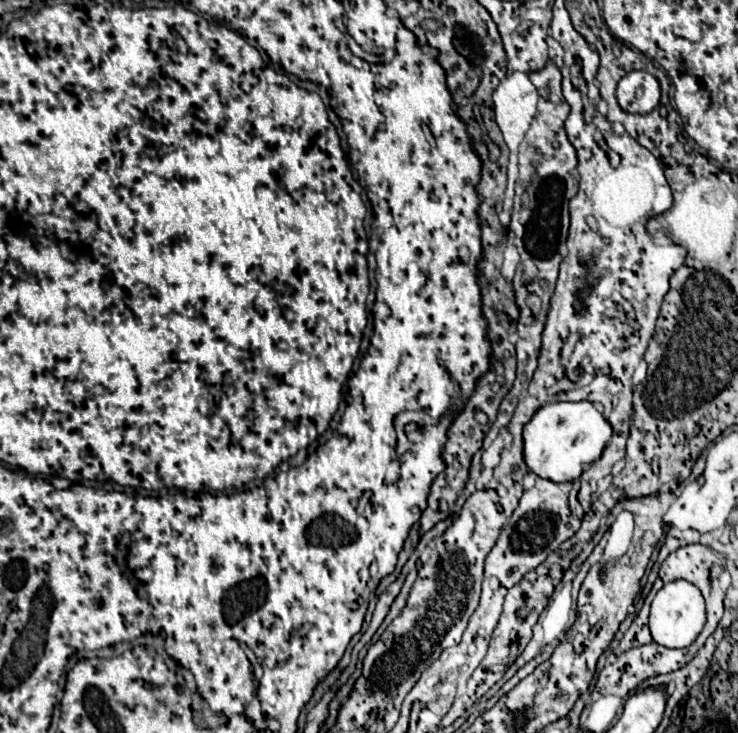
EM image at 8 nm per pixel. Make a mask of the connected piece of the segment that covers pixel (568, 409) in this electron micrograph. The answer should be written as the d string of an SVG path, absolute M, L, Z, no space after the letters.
M590 401L548 403L540 407L524 427L524 461L538 477L550 481L574 481L582 475L582 467L592 465L602 457L610 439L612 425Z

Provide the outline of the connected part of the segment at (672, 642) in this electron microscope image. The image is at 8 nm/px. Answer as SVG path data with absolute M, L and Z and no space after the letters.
M684 579L666 583L654 597L650 607L650 633L664 647L688 647L706 623L706 607L700 589Z

